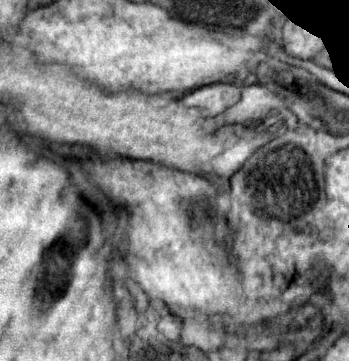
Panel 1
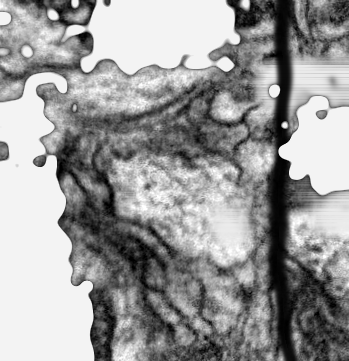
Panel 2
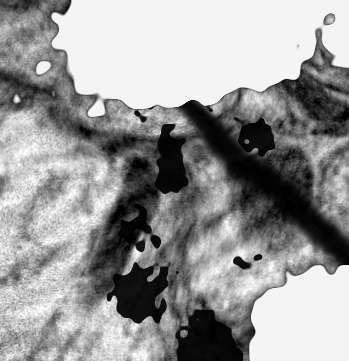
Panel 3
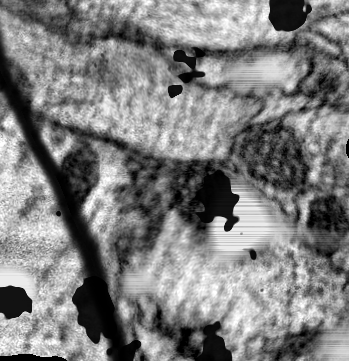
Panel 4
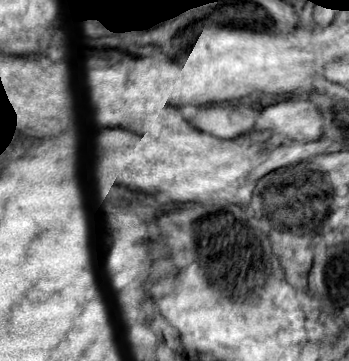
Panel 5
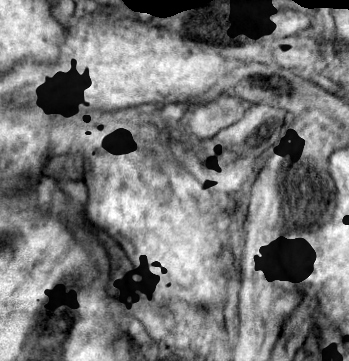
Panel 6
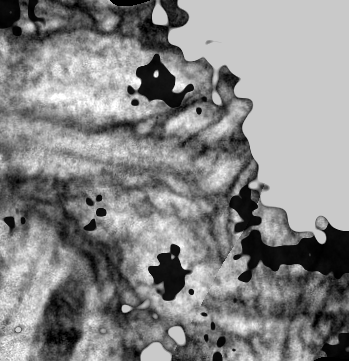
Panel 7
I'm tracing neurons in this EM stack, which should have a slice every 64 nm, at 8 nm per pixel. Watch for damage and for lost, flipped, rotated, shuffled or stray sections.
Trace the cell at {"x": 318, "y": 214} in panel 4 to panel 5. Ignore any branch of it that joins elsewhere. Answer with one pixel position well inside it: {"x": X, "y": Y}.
{"x": 340, "y": 275}

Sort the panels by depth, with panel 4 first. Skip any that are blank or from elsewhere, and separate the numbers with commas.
4, 5, 3, 1, 7, 6, 2

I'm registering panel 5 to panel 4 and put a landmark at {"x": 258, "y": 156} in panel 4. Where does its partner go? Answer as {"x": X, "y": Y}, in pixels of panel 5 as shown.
{"x": 280, "y": 199}

